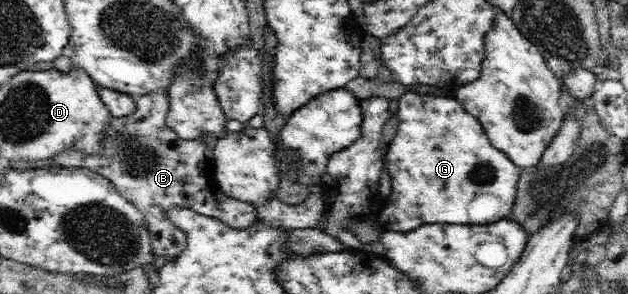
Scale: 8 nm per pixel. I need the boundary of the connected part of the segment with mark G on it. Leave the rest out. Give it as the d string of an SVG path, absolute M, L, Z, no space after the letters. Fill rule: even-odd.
M416 91L406 92L399 100L398 127L395 137L387 145L383 159L384 169L389 172L391 191L385 195L385 209L377 215L383 231L413 230L423 223L448 223L462 225L485 225L511 216L515 203L519 173L522 166L515 163L503 151L494 148L479 120L450 97L420 95ZM475 213L475 219L469 217Z

